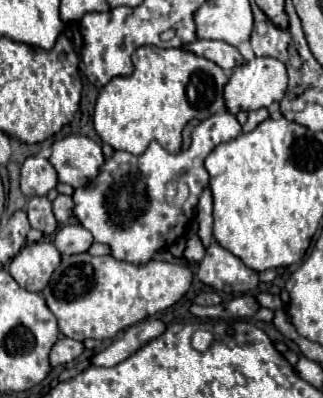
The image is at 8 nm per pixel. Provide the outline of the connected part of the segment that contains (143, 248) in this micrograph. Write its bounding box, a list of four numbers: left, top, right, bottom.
[73,110,241,264]

